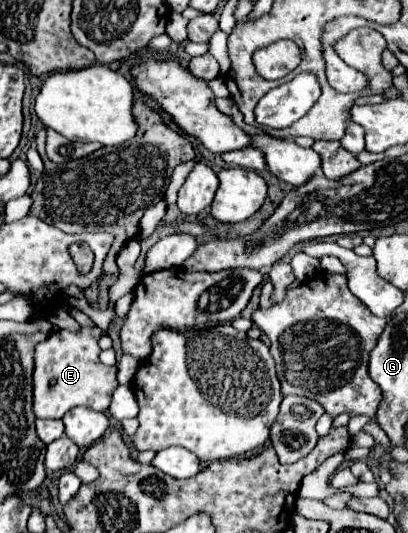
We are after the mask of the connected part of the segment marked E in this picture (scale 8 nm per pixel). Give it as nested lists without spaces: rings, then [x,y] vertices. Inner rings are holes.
[[[81,328],[79,334],[69,330],[57,330],[47,340],[39,342],[35,348],[35,372],[33,372],[33,412],[39,419],[62,419],[65,412],[75,406],[85,406],[97,412],[105,412],[111,402],[113,390],[119,386],[117,382],[117,366],[105,366],[99,362],[99,340],[101,330],[97,328]]]

